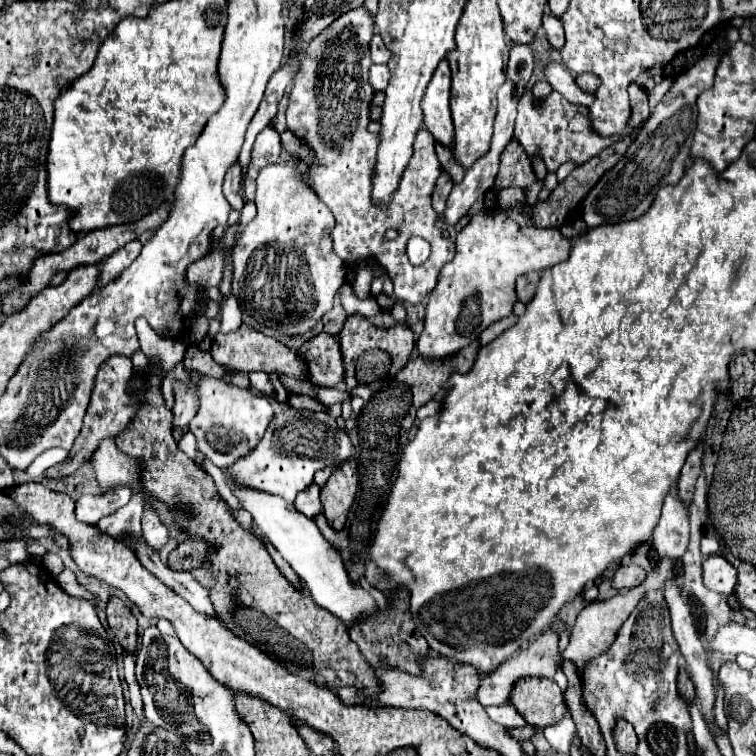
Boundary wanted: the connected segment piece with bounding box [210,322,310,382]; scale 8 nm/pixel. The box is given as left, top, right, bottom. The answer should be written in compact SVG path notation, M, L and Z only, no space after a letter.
M244 324L232 332L232 334L218 334L212 342L212 358L220 364L220 366L226 366L226 364L234 364L234 368L242 368L242 372L256 372L256 370L262 370L266 374L286 374L294 380L300 380L300 382L306 382L310 380L308 376L308 366L306 362L302 360L302 356L294 350L290 350L288 346L284 346L280 340L276 340L274 336L266 336L264 332L258 332L254 330L252 326Z

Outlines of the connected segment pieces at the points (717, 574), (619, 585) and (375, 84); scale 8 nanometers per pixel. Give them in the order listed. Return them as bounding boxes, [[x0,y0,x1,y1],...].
[[704,554,738,596],[612,564,646,590],[368,64,390,90]]

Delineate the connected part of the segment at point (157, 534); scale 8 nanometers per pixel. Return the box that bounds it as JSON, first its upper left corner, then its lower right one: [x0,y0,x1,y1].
[142,506,168,552]

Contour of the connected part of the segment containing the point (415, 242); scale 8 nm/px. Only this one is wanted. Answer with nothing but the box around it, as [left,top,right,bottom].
[408,236,430,264]

